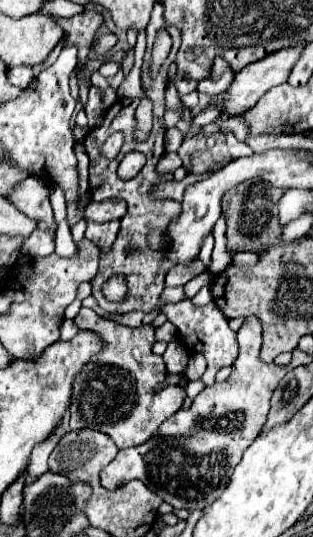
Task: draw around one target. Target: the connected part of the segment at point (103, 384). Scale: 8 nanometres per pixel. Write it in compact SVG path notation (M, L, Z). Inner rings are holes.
M82 308L74 322L80 330L92 330L100 334L104 348L76 374L68 408L70 430L100 430L108 434L118 448L132 448L146 442L166 418L180 410L186 398L186 386L182 384L154 392L154 388L168 374L162 356L156 356L150 350L154 344L154 328L150 324L128 328L112 320L98 318L90 308Z

